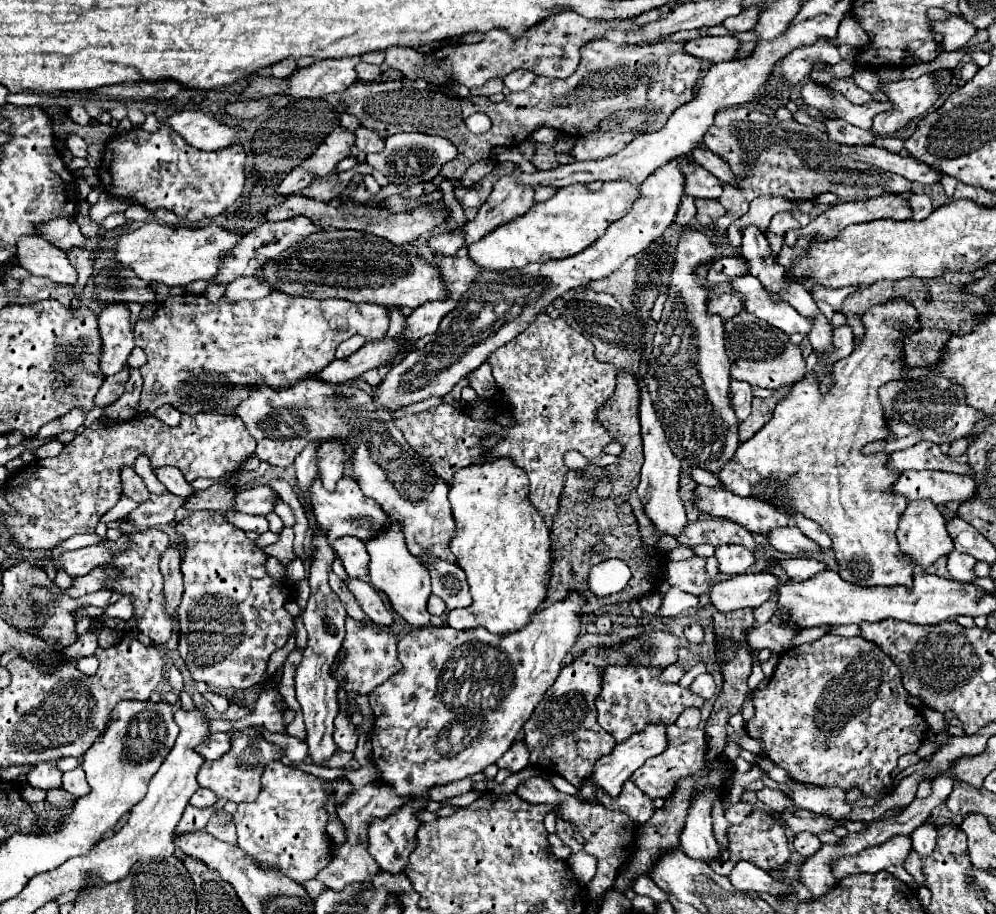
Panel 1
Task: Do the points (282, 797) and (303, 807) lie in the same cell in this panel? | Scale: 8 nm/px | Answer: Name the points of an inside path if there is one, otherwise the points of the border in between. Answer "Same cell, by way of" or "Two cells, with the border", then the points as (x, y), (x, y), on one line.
Same cell, by way of (285, 796), (297, 803)

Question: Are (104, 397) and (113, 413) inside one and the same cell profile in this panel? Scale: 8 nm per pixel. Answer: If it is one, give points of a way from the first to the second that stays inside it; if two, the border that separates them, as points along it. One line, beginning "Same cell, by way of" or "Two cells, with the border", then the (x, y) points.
Two cells, with the border (105, 407), (110, 407), (110, 404), (114, 404), (125, 392), (125, 385), (130, 379), (131, 368)

